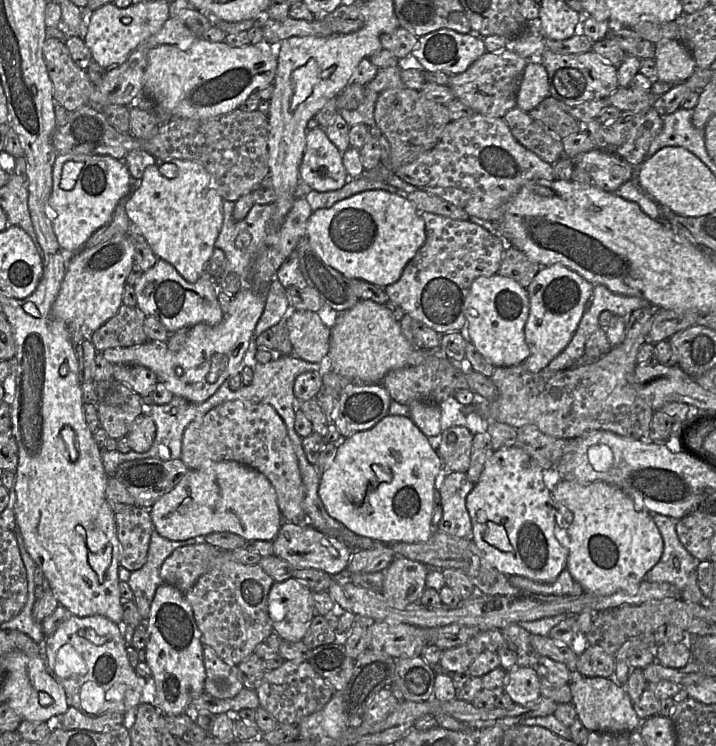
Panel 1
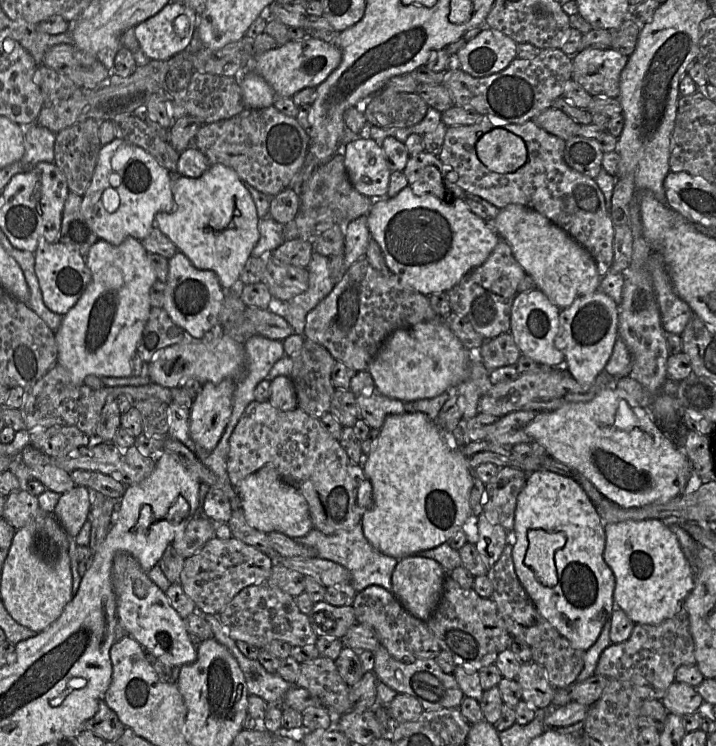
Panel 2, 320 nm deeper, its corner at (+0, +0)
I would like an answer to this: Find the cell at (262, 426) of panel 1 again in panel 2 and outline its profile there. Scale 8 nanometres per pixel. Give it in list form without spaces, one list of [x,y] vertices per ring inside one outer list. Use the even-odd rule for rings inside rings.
[[[254,400],[249,403],[230,436],[226,464],[228,477],[233,487],[263,466],[273,466],[281,478],[307,501],[313,529],[326,535],[351,530],[360,524],[361,517],[367,510],[357,503],[359,486],[366,478],[362,465],[350,460],[339,441],[324,429],[319,419],[299,408],[281,411],[269,401]]]

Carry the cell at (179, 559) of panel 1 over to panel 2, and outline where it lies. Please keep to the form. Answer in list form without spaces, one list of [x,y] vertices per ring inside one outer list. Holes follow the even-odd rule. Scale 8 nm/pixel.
[[[213,538],[185,559],[179,584],[197,609],[218,615],[241,590],[269,580],[272,566],[270,557],[238,539]]]

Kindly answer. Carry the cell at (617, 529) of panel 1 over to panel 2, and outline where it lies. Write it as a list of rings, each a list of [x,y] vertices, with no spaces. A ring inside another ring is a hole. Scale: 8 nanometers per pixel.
[[[658,519],[623,521],[604,525],[603,558],[615,576],[614,609],[622,610],[635,624],[656,625],[673,617],[694,587],[694,570],[669,525]]]

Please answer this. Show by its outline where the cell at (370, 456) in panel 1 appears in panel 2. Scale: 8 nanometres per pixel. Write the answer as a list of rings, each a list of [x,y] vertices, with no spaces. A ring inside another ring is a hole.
[[[422,412],[387,416],[379,429],[376,447],[362,467],[371,484],[371,495],[360,525],[368,542],[384,555],[400,560],[447,543],[473,515],[469,504],[471,469],[461,449],[445,441],[443,431]]]

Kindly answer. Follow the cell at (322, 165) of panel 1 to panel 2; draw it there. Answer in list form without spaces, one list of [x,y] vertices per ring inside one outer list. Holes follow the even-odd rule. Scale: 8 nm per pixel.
[[[356,137],[346,142],[341,153],[352,186],[371,200],[386,196],[391,170],[380,142]]]

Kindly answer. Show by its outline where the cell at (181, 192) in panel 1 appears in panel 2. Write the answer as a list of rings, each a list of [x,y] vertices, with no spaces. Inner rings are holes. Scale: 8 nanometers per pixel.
[[[212,163],[198,178],[176,176],[173,182],[174,207],[170,212],[159,212],[154,225],[171,239],[178,251],[184,253],[195,267],[213,271],[221,286],[231,289],[240,278],[240,274],[251,256],[259,233],[256,207],[254,201],[239,175],[230,167]]]

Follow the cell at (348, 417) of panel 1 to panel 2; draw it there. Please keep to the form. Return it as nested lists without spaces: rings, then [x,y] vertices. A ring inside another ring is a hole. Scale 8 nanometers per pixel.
[[[376,389],[361,393],[356,397],[356,402],[360,419],[364,420],[373,430],[379,430],[387,416],[406,412],[405,403],[407,403],[387,397]]]

